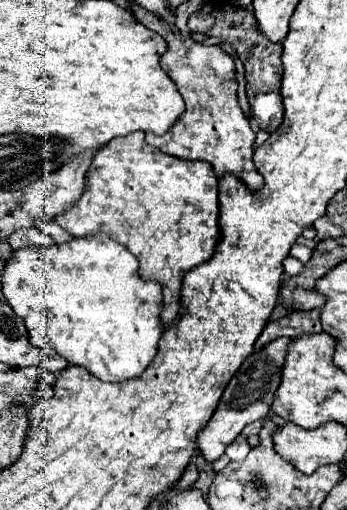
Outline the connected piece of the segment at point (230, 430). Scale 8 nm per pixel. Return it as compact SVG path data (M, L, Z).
M278 338L266 344L262 350L254 350L252 356L244 360L242 368L232 376L230 384L226 386L222 394L222 400L218 402L216 412L212 414L208 424L198 432L198 450L202 452L208 464L214 464L224 454L226 446L244 430L246 424L268 416L276 386L280 384L280 366L282 366L288 342L290 338Z

